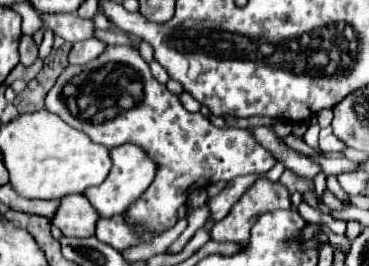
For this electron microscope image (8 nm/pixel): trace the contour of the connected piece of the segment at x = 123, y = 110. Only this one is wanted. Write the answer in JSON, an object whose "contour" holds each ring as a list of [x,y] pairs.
{"contour":[[[108,46],[96,60],[84,66],[68,66],[46,94],[46,110],[58,114],[68,126],[84,132],[96,144],[102,144],[106,148],[136,144],[150,156],[150,160],[156,164],[156,178],[152,180],[150,188],[138,200],[134,200],[134,204],[128,206],[124,214],[124,220],[132,224],[132,228],[138,230],[140,234],[146,232],[146,228],[150,234],[158,234],[158,232],[162,234],[170,230],[178,222],[178,208],[186,204],[188,196],[196,188],[210,186],[218,180],[228,182],[234,180],[236,176],[248,176],[248,174],[262,176],[276,162],[270,150],[254,142],[250,130],[216,128],[200,112],[198,114],[188,112],[182,106],[180,98],[152,76],[150,66],[144,62],[140,52],[128,46]]]}

